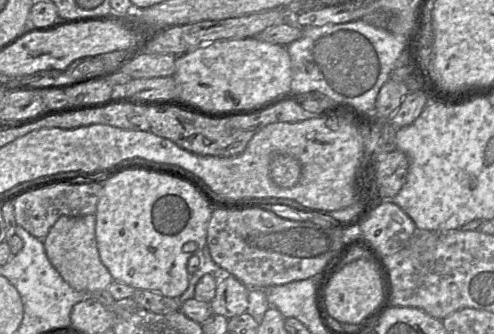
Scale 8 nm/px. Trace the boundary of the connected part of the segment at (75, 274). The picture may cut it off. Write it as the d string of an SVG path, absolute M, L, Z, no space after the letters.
M94 214L61 216L43 239L46 255L51 264L73 289L81 293L105 290L114 281L99 257L95 224Z

